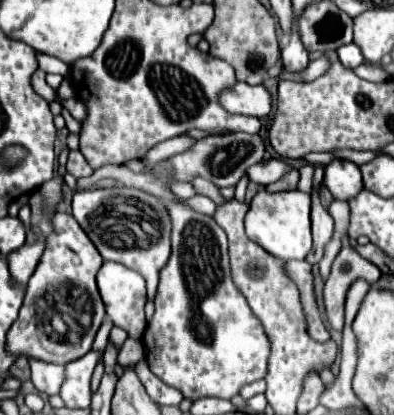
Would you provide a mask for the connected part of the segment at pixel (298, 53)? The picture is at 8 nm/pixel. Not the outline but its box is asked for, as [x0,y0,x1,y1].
[281,25,309,73]

